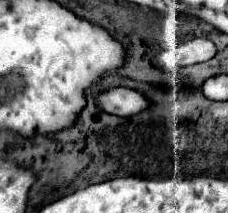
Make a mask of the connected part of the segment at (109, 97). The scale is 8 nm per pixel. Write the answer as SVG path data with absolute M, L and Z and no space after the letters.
M111 87L111 89L97 93L95 103L101 111L119 115L119 117L135 115L149 105L141 93L137 93L133 89L125 89L125 87Z

